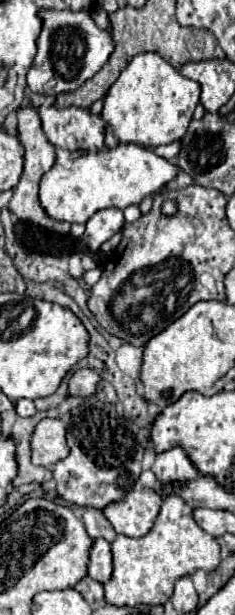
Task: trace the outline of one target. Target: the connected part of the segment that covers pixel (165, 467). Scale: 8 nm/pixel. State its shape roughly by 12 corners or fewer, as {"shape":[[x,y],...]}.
{"shape":[[181,446],[155,454],[159,482],[197,478],[199,470]]}

